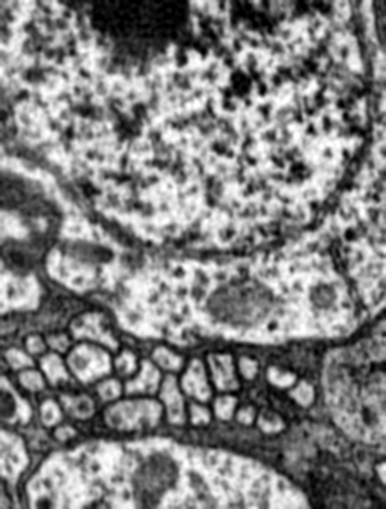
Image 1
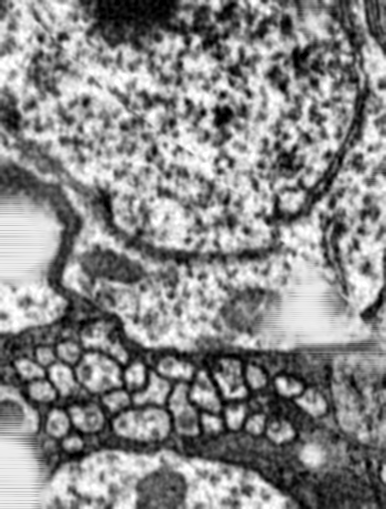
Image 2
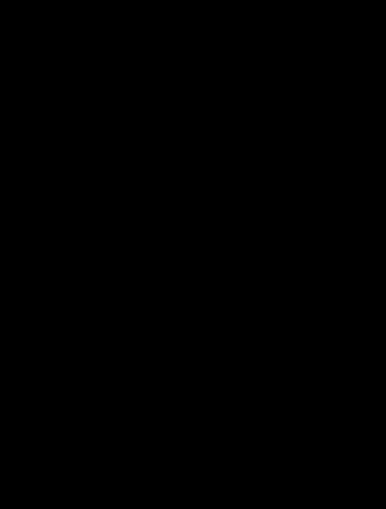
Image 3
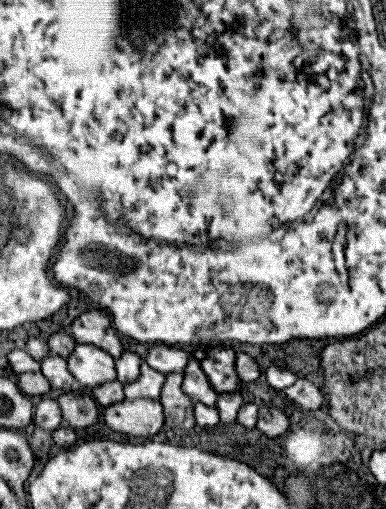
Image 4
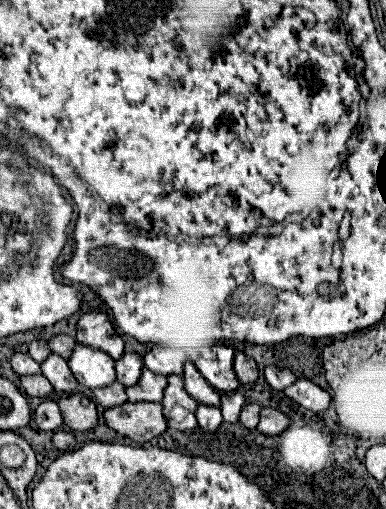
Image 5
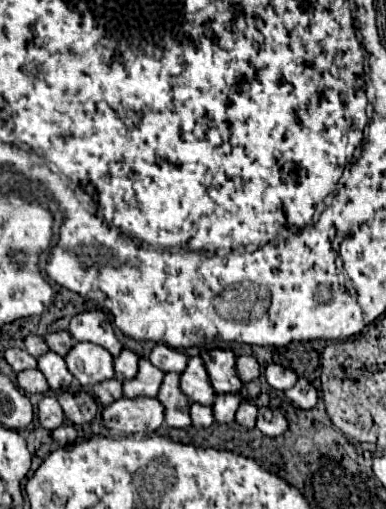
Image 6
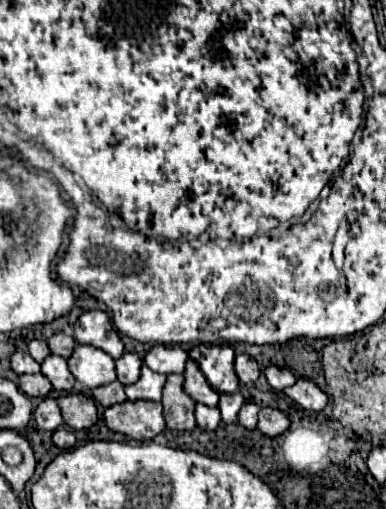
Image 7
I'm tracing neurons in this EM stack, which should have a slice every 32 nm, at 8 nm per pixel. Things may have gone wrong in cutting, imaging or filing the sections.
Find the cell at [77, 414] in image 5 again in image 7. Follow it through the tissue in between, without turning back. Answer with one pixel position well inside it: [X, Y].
[79, 412]

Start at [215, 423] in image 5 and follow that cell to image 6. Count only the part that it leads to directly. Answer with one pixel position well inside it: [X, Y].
[201, 416]

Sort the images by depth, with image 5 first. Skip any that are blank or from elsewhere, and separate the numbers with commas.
5, 7, 4, 2, 6, 1

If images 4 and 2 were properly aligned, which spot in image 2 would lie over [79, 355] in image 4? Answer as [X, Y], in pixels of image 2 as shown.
[87, 364]

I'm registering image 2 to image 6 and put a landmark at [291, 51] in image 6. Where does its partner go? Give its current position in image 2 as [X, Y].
[283, 42]

